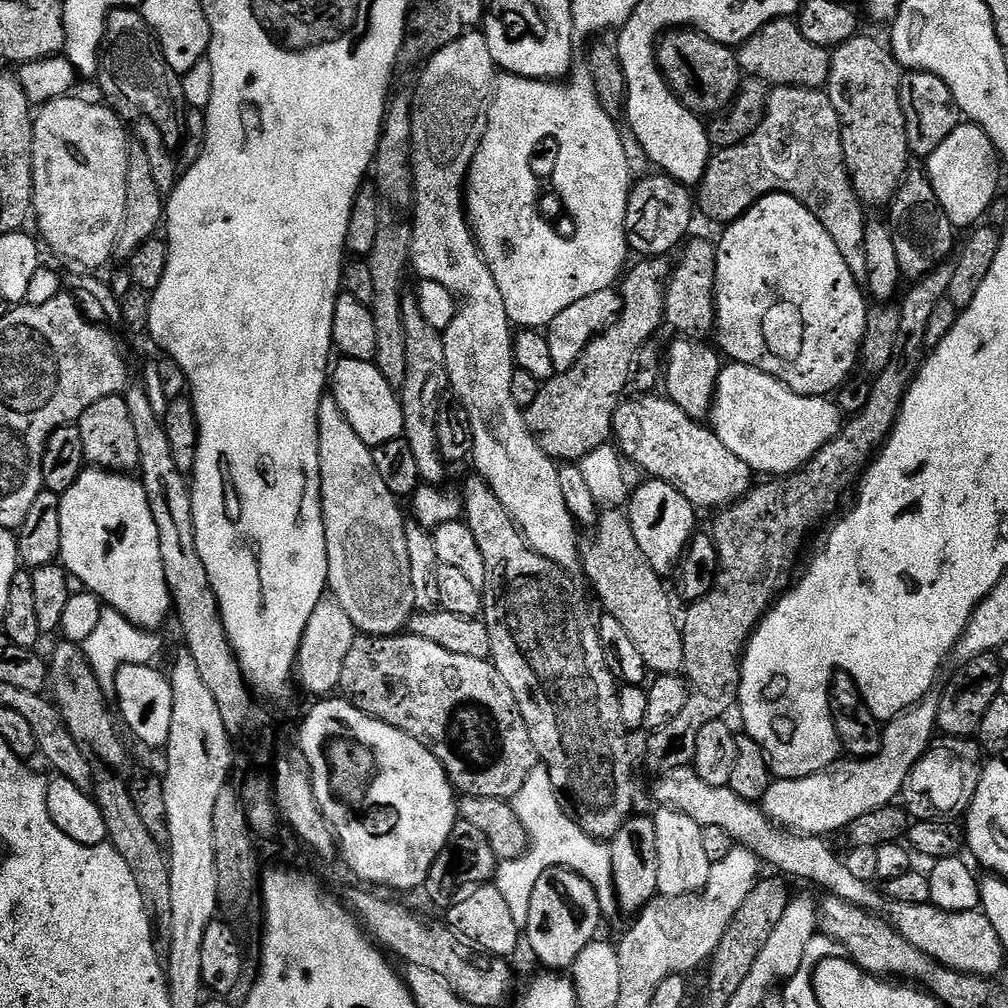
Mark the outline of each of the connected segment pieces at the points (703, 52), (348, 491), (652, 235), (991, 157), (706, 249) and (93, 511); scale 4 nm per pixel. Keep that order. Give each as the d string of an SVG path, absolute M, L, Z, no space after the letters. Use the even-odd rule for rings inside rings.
M669 30L656 45L656 64L684 107L701 118L711 118L732 107L740 89L742 73L736 52L727 44L714 42L708 36L691 30Z
M325 394L318 406L318 462L320 463L320 501L326 526L328 551L328 588L342 602L357 633L365 636L394 636L408 627L408 619L417 611L414 586L410 586L410 554L406 551L406 516L400 513L401 501L382 482L374 466L372 449L346 422L346 414L331 394Z
M655 175L637 179L628 193L624 233L628 236L629 249L640 258L664 258L669 255L667 252L675 253L685 243L692 224L693 193L691 196L688 193L691 191L671 176Z
M961 122L950 138L946 138L946 142L942 142L942 146L927 157L926 171L934 186L934 194L938 194L938 202L942 202L942 210L946 210L946 218L950 218L953 228L971 229L987 217L988 208L998 196L999 166L997 150L986 130L971 122Z
M692 240L679 249L680 261L670 272L668 290L664 294L664 319L667 327L677 328L680 334L704 334L718 324L718 248L708 240Z
M89 467L82 471L74 484L61 495L60 509L62 510L62 546L60 547L59 563L64 571L75 583L76 580L80 583L77 585L93 592L100 599L101 604L118 610L118 614L125 616L134 626L149 630L160 630L160 627L164 624L164 619L167 616L169 619L172 612L172 599L166 586L166 570L162 570L162 546L158 542L158 526L154 526L154 514L150 514L150 502L146 502L146 490L139 479L132 474L109 472L102 468Z

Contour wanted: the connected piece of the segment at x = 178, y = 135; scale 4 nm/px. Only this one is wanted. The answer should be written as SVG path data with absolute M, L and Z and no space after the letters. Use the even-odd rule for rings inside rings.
M116 8L108 16L104 27L104 40L100 43L99 80L100 88L104 91L103 99L117 116L127 121L135 135L136 132L140 135L145 150L154 159L164 160L171 148L176 150L181 147L186 131L186 105L182 90L182 76L181 73L170 70L151 26L144 21L143 11L134 8Z

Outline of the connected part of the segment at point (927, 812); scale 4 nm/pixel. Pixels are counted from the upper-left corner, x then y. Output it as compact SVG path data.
M958 736L937 739L910 770L904 783L902 807L913 821L963 817L978 790L981 771L982 753L975 739Z

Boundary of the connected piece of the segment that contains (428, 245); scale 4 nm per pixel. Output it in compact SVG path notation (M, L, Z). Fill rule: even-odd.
M473 30L463 36L459 36L456 40L450 41L445 48L439 48L437 52L431 53L431 55L427 57L426 63L428 63L428 65L425 66L420 77L416 80L416 92L413 91L411 93L412 150L410 155L412 158L412 187L416 190L416 201L412 207L412 259L410 261L410 268L413 273L417 272L417 277L419 277L420 280L438 282L438 286L446 286L446 290L450 290L450 294L456 297L458 301L456 317L453 318L450 322L450 326L442 335L444 338L444 349L446 350L446 370L448 371L448 383L450 385L451 395L459 400L470 418L470 426L472 427L472 454L470 460L471 463L476 463L475 471L490 486L490 490L496 495L498 502L502 502L502 506L506 506L510 518L516 523L517 528L523 532L525 542L538 554L542 554L550 562L557 564L559 568L572 570L572 567L574 567L575 564L577 567L582 560L582 552L578 547L578 544L576 548L576 532L578 533L578 525L576 521L573 520L570 510L566 506L566 498L562 498L562 486L558 482L560 468L558 467L557 461L551 460L550 457L540 449L538 442L532 436L532 431L526 426L524 412L516 405L514 398L512 397L510 391L510 378L514 371L514 325L506 314L506 302L502 302L502 290L498 290L498 282L494 282L494 274L490 270L490 266L486 266L484 256L476 244L476 235L472 233L472 225L468 223L468 213L466 211L466 192L464 187L474 154L480 149L480 143L486 134L488 115L490 114L490 106L492 105L492 93L496 91L496 81L498 79L496 57L490 54L487 35Z

